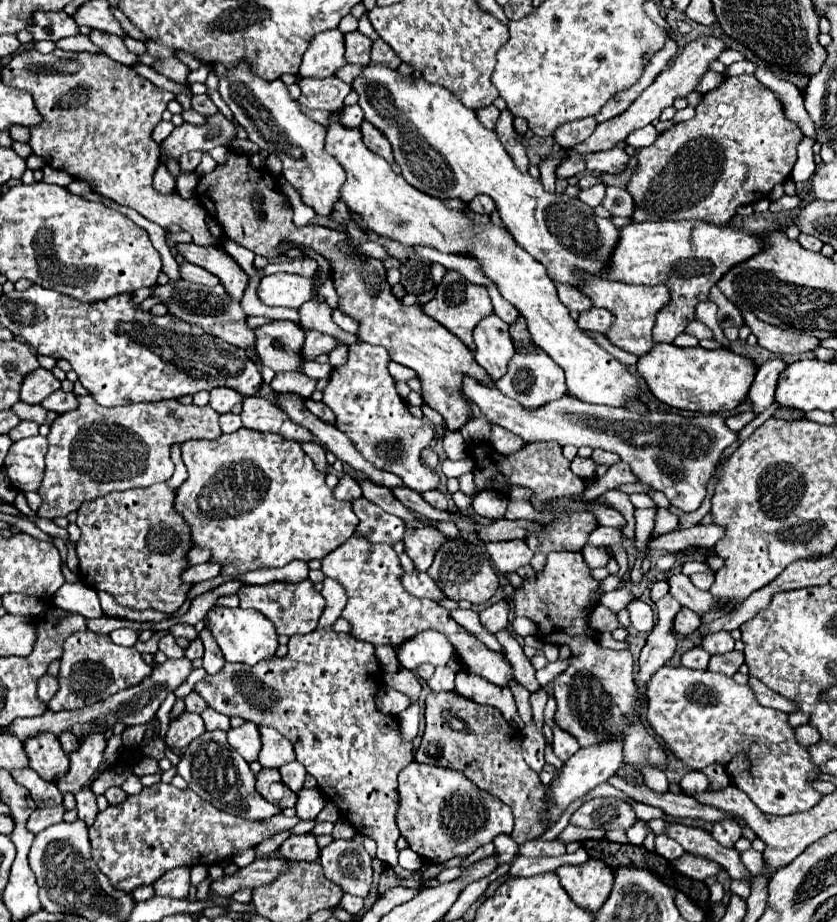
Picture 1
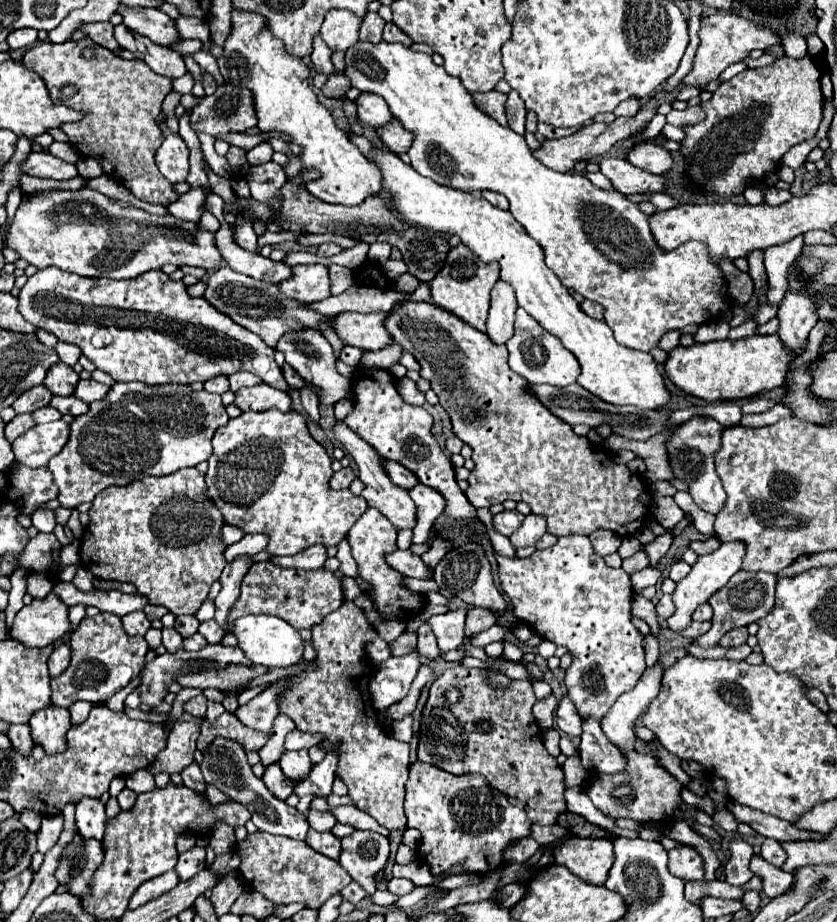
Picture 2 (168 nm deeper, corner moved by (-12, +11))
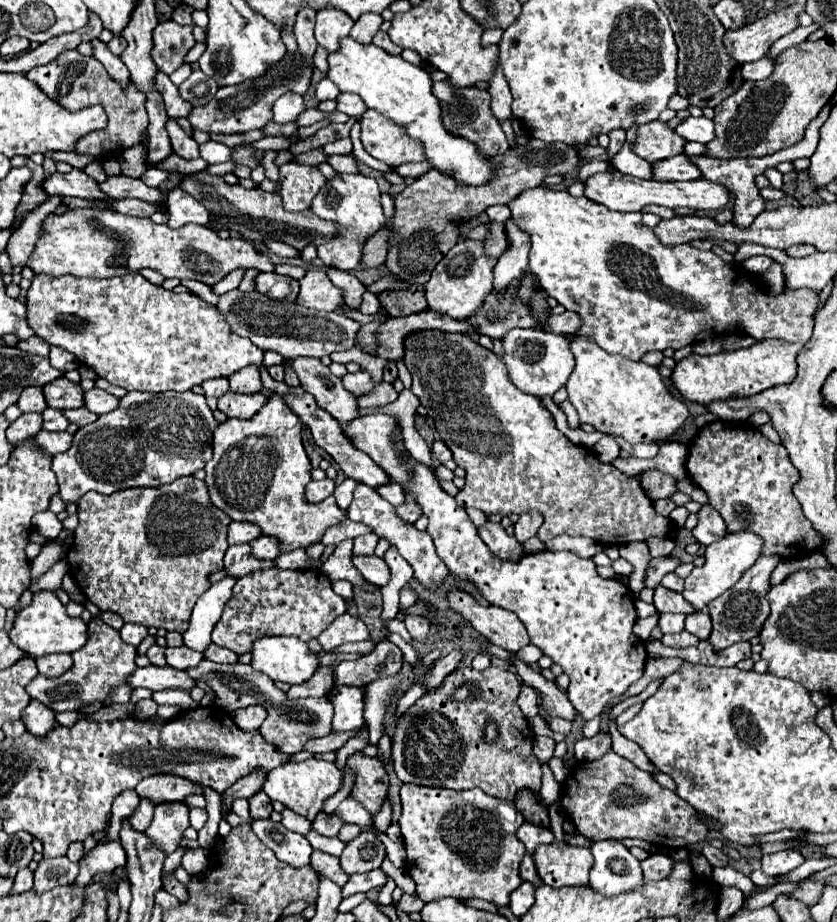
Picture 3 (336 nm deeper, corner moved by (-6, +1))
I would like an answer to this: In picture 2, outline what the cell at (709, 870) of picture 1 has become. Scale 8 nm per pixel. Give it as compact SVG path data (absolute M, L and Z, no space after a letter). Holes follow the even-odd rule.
M678 846L678 848L672 848L668 852L668 870L676 878L682 878L684 882L702 880L704 862L702 862L702 856L696 852L696 848Z

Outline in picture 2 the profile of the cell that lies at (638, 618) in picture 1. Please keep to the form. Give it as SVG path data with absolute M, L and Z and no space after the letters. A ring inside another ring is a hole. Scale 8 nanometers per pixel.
M664 594L664 596L660 598L658 606L656 606L656 612L658 612L658 616L670 618L670 616L672 616L672 610L676 610L676 608L674 608L674 602L672 602L672 596Z

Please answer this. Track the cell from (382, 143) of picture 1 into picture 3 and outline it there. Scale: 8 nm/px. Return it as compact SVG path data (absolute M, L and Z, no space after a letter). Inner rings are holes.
M340 94L336 100L338 100L338 110L348 114L350 118L360 118L368 110L364 100L354 94Z

